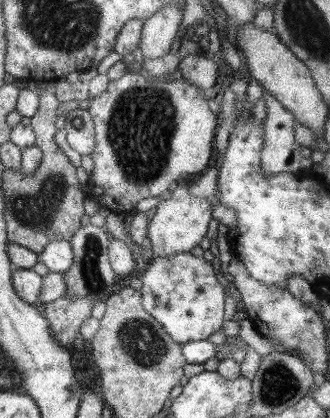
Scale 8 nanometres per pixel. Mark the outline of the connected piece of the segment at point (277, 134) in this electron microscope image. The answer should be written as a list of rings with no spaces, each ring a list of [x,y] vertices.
[[[263,91],[267,115],[264,119],[264,148],[262,152],[262,172],[268,176],[276,176],[280,172],[296,173],[308,169],[311,159],[300,154],[299,145],[294,136],[298,124],[294,114],[286,107]]]

